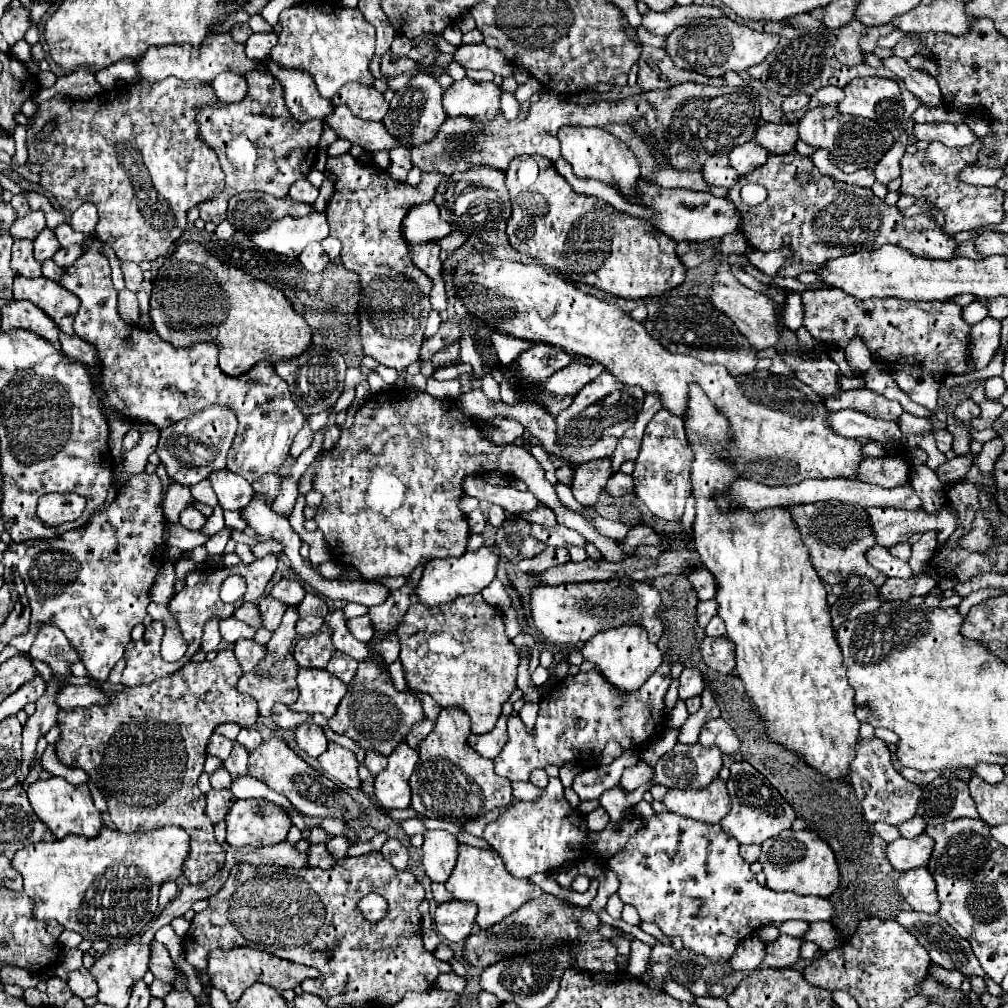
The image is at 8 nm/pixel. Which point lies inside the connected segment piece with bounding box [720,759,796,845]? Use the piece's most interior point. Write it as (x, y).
(757, 813)

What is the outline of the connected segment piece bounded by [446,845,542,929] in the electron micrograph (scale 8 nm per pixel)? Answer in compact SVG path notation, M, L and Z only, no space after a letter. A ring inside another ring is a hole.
M458 845L458 861L446 883L446 889L452 893L454 899L474 901L478 905L476 923L482 929L496 925L498 921L502 921L504 917L514 913L514 909L524 905L526 901L542 895L542 889L538 885L534 885L532 881L510 877L502 865L502 859L494 851L478 849L478 847L470 847L470 845Z

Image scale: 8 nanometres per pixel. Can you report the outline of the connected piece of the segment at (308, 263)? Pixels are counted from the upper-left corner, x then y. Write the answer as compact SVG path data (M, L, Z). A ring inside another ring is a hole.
M308 245L302 253L300 253L300 263L308 273L320 273L326 269L326 265L330 263L326 251L320 245Z

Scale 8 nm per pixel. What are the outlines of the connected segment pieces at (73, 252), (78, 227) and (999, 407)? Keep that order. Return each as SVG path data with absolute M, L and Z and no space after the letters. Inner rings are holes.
M70 245L70 247L64 247L64 249L60 249L56 255L54 255L54 261L60 265L60 267L70 267L78 257L80 257L80 253L82 253L82 245Z
M82 205L72 213L70 225L74 231L82 231L82 233L94 233L94 227L98 223L98 213L94 209L94 205Z
M978 385L973 394L972 400L980 406L980 417L976 417L974 421L970 421L970 425L976 429L976 431L982 431L982 429L988 429L994 425L994 421L1003 413L1005 407L999 402L993 402L986 399L983 392L984 386Z

